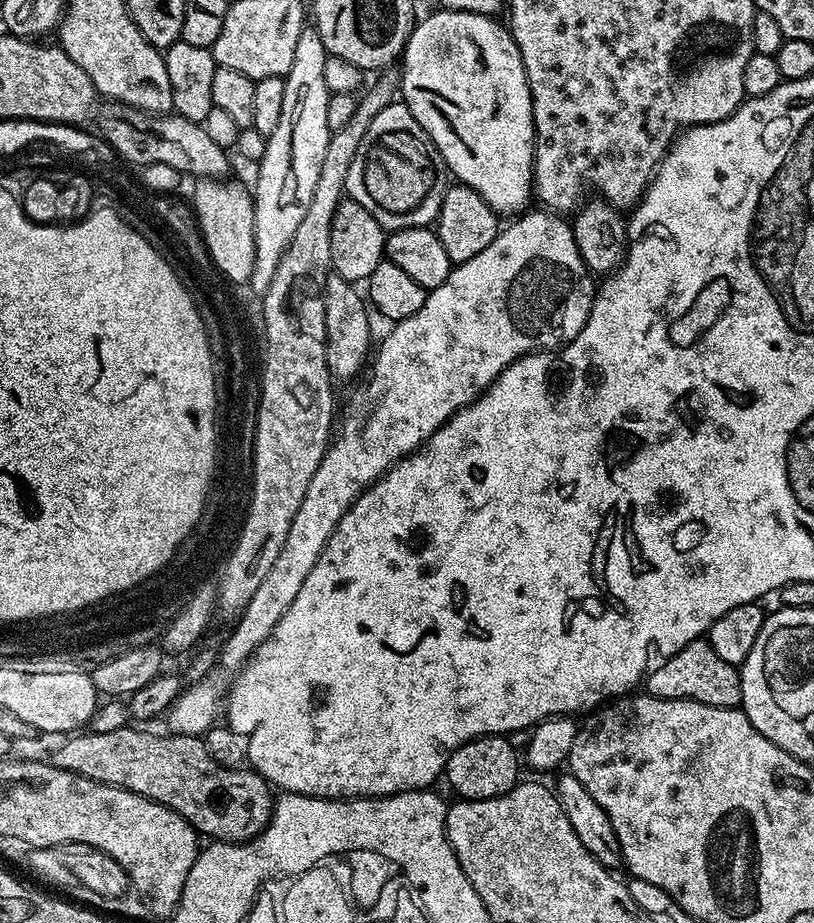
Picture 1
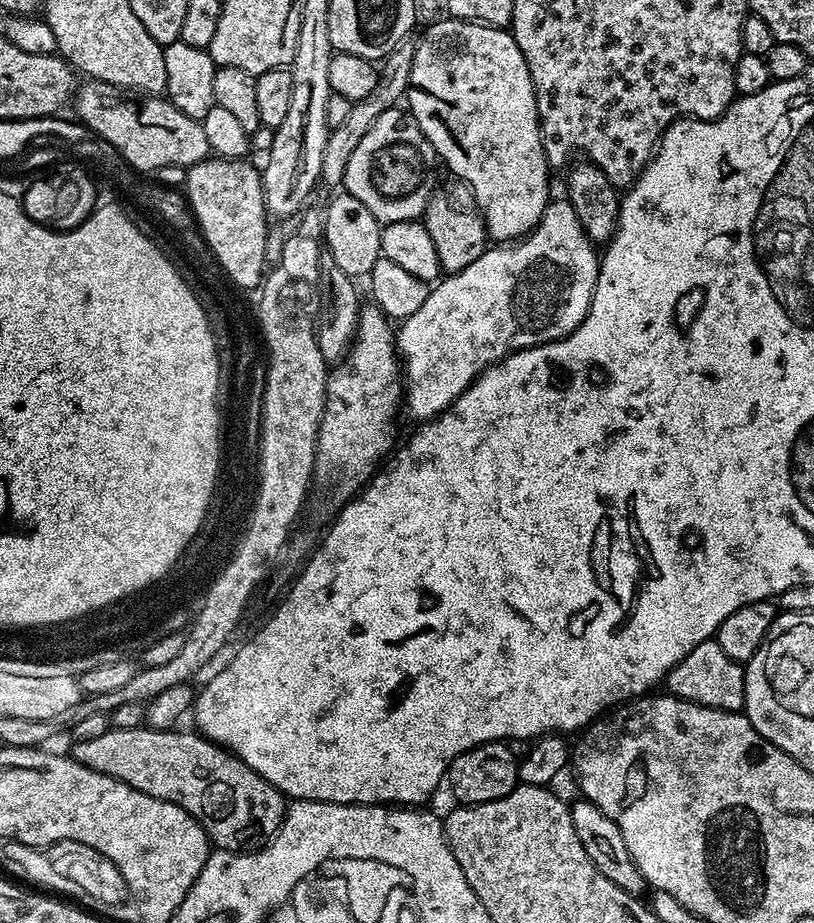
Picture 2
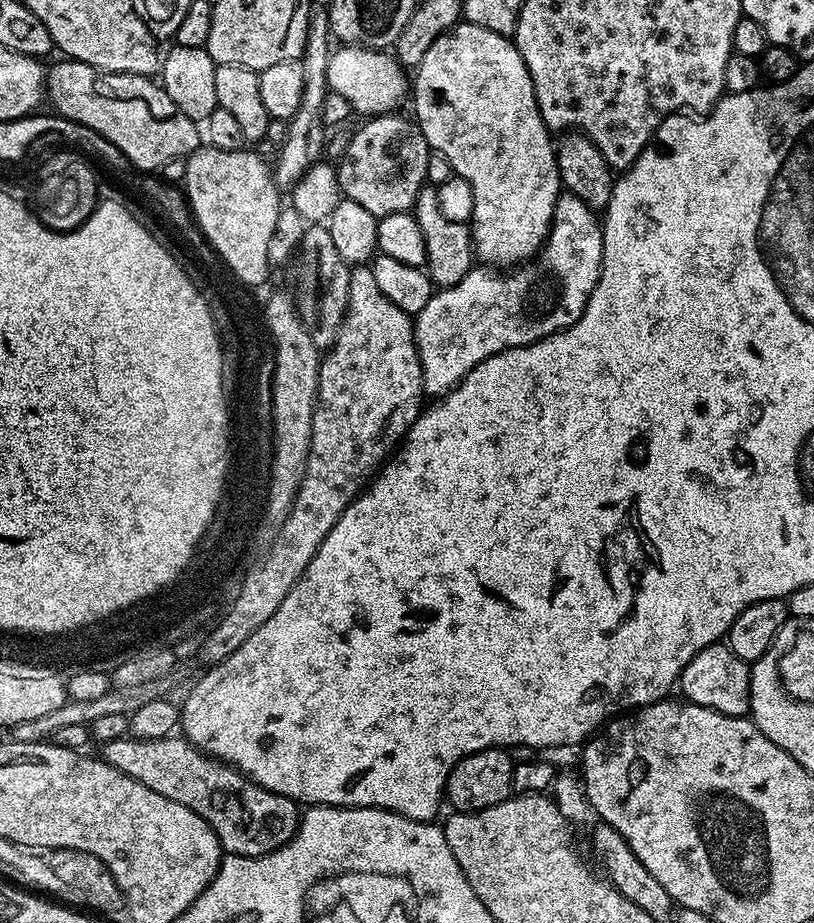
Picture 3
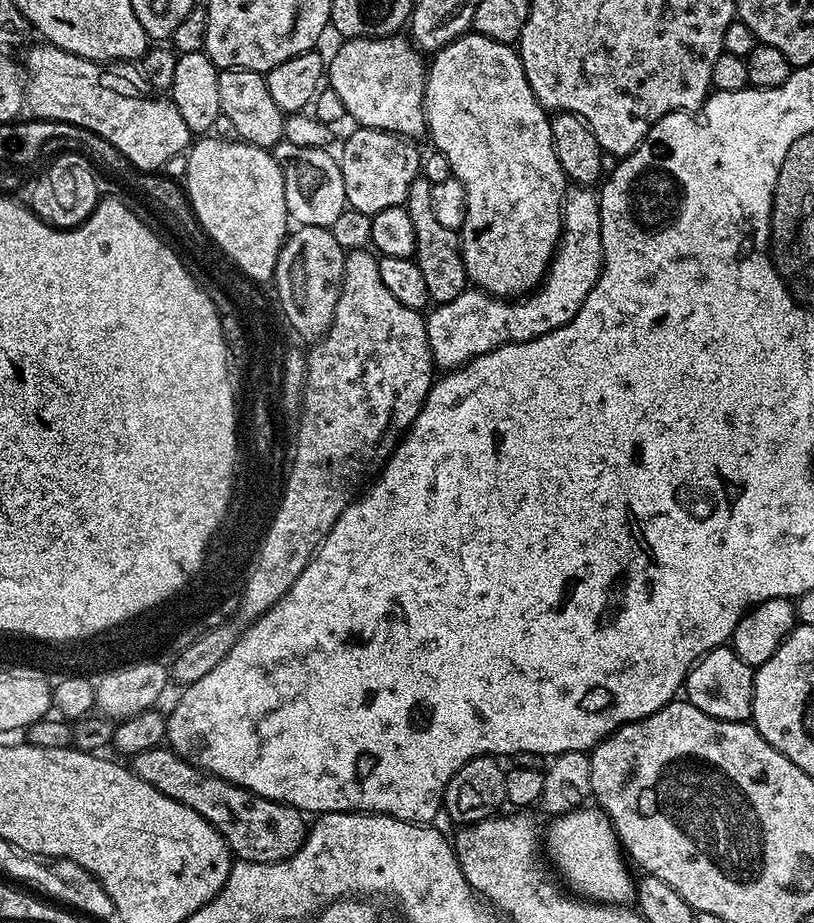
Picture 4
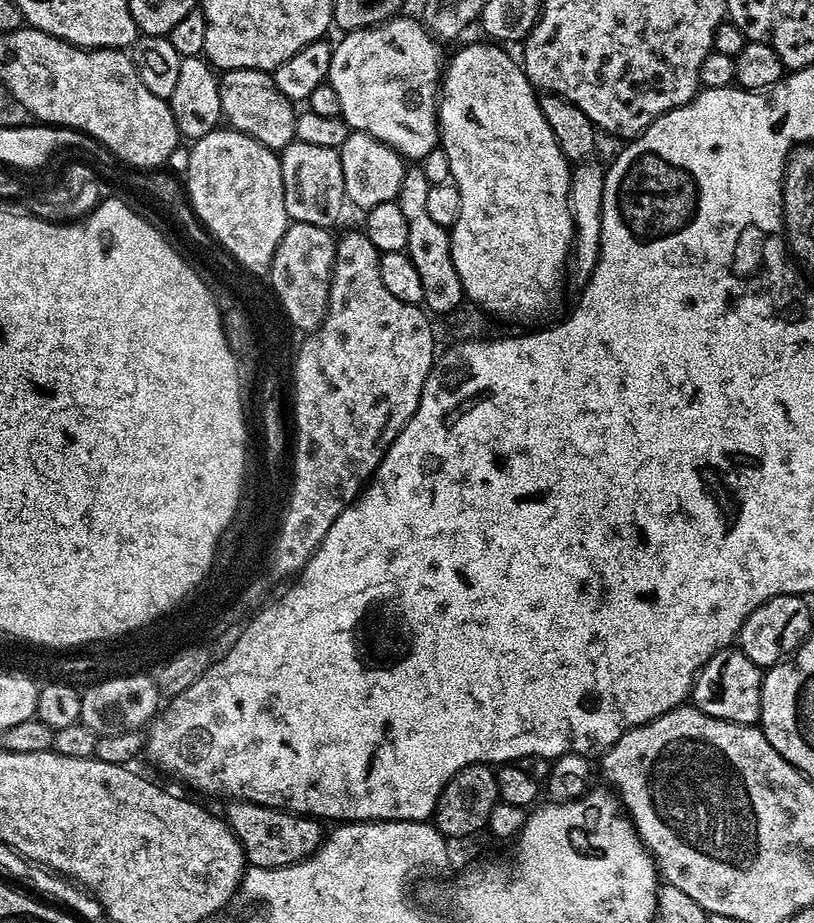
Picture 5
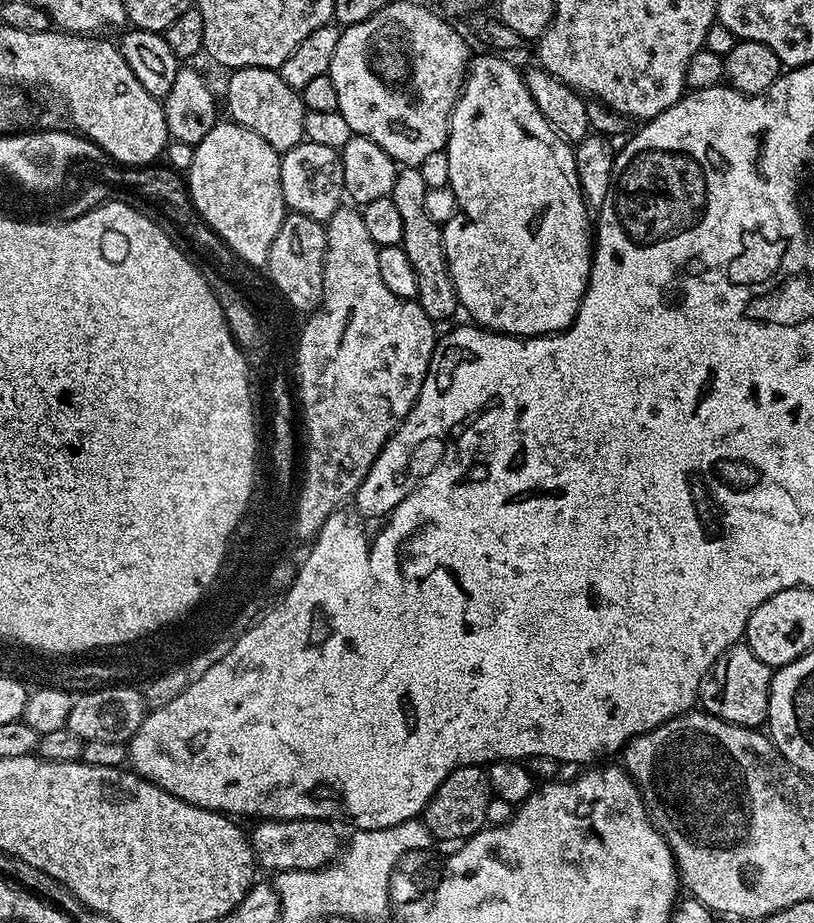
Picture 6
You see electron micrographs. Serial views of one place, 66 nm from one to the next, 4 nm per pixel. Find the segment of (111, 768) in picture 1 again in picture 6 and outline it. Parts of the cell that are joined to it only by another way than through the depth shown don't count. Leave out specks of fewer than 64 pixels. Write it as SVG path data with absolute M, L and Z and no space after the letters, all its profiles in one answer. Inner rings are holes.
M260 820L257 828L250 832L252 853L261 869L269 868L272 874L297 872L298 870L318 870L331 864L342 851L342 839L337 826L330 820Z

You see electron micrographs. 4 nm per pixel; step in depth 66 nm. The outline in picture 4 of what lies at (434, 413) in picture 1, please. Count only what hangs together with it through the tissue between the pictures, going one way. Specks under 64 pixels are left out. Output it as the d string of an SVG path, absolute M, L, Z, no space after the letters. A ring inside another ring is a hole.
M583 184L565 187L560 241L544 279L523 298L501 298L466 290L452 302L435 305L426 316L433 365L440 370L460 368L468 360L503 344L526 342L566 326L582 310L582 302L586 302L586 294L598 282L603 265L600 197Z

